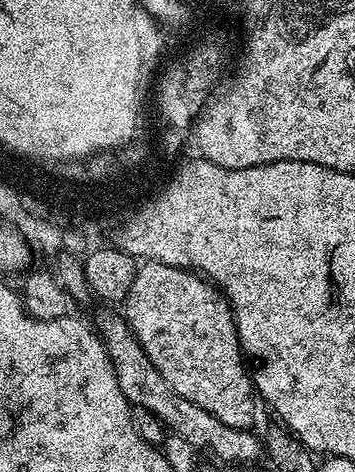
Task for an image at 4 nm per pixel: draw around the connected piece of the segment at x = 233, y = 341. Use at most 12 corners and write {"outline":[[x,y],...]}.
{"outline":[[137,267],[124,317],[160,376],[228,428],[256,391],[234,313],[192,270]]}

